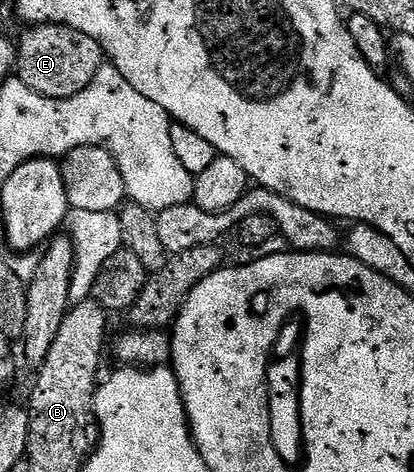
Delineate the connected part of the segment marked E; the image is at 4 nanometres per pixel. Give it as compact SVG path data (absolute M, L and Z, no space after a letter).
M39 23L30 26L16 40L17 61L16 78L27 85L35 93L52 99L75 97L75 93L83 93L87 85L99 73L102 63L106 62L105 53L95 37L87 37L87 33L79 33L79 29L71 29L58 23Z

